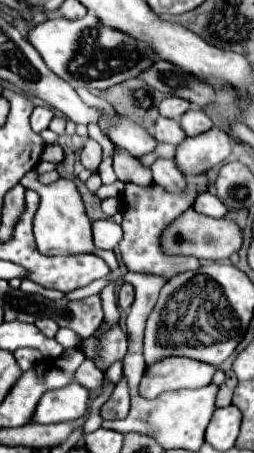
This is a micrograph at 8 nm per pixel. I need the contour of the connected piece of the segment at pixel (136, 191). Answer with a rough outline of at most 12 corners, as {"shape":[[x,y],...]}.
{"shape":[[206,174],[182,192],[126,182],[124,238],[130,272],[164,280],[196,270],[194,256],[160,248],[162,232],[210,190]]}

